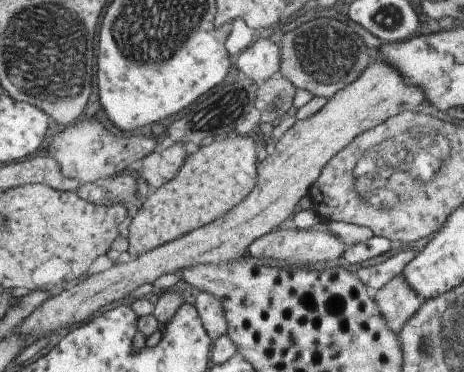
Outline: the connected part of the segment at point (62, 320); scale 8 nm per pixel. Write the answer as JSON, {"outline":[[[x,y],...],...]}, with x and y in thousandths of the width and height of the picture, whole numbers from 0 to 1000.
{"outline":[[[800,159],[782,196],[761,223],[726,245],[679,309],[670,309],[662,320],[636,325],[627,336],[627,344],[619,347],[601,376],[588,382],[593,390],[593,411],[575,417],[567,433],[556,438],[550,500],[513,551],[506,551],[489,573],[476,578],[472,589],[461,589],[425,616],[405,621],[399,632],[386,634],[381,642],[362,648],[321,672],[317,680],[297,685],[284,702],[244,710],[231,726],[196,739],[181,755],[166,758],[155,772],[138,774],[136,782],[116,790],[101,801],[88,820],[82,820],[45,866],[34,895],[54,906],[54,927],[60,930],[73,917],[80,917],[80,911],[101,906],[110,895],[121,895],[121,890],[142,882],[147,874],[162,874],[162,868],[175,868],[175,863],[192,858],[218,825],[226,825],[226,820],[235,820],[244,809],[256,809],[274,788],[287,782],[291,772],[308,766],[308,761],[325,761],[345,739],[377,734],[384,723],[407,718],[416,710],[478,710],[481,704],[498,704],[500,699],[524,694],[524,677],[541,653],[565,632],[588,621],[601,599],[614,597],[625,586],[644,538],[651,530],[664,527],[666,503],[688,476],[692,454],[696,454],[718,417],[739,403],[765,363],[774,363],[778,352],[802,347],[808,336],[817,336],[821,325],[847,309],[858,309],[862,301],[899,298],[899,282],[912,266],[916,266],[916,255],[912,255],[912,239],[907,234],[873,228],[869,207],[860,202],[860,191],[851,191],[851,180],[843,180],[838,169],[828,169],[821,159]]]}

